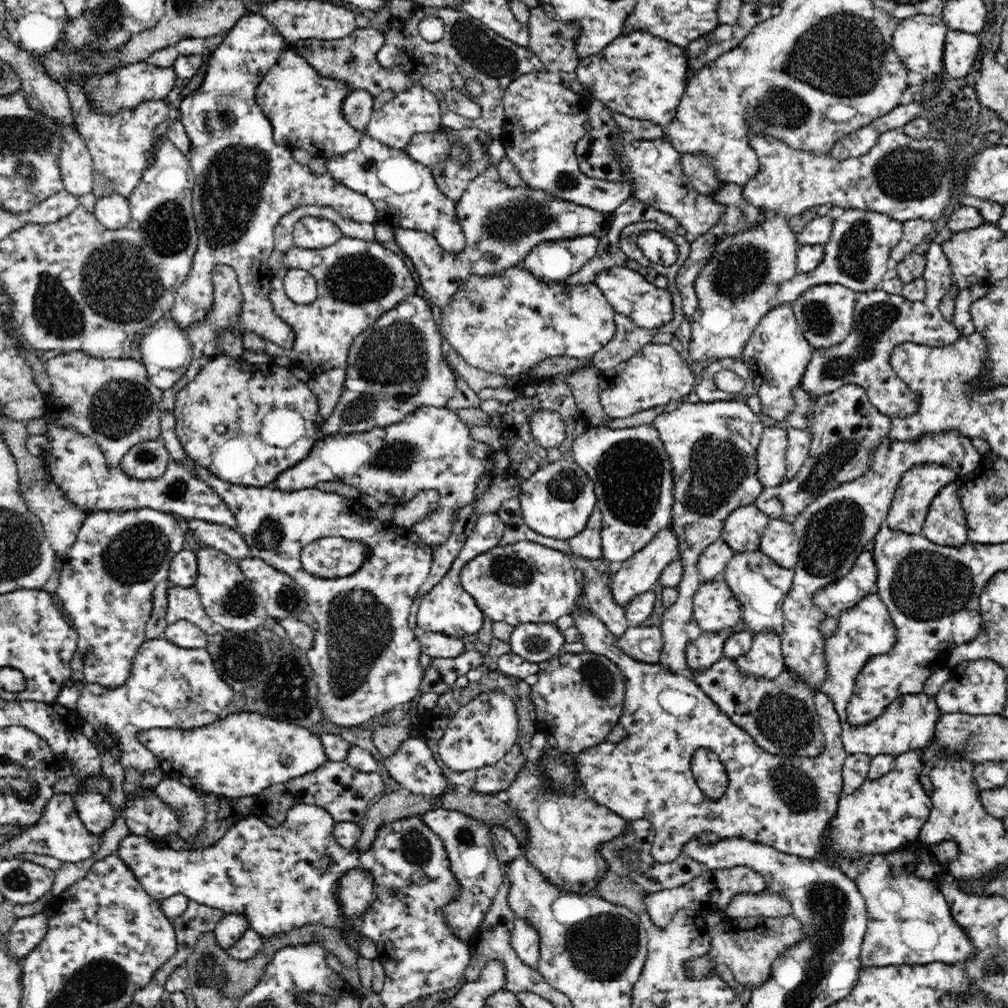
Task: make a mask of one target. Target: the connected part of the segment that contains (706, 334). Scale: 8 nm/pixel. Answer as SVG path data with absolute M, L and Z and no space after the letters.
M774 214L760 221L756 230L742 229L738 234L720 238L712 256L694 281L700 306L691 322L688 363L708 358L742 360L743 349L761 318L773 309L778 289L797 273L797 234L789 226L789 218Z

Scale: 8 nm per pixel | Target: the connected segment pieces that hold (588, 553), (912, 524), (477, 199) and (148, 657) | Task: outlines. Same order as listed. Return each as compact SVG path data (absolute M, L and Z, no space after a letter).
M595 509L590 515L585 529L578 533L576 537L569 538L569 546L572 547L573 554L581 555L582 558L601 559L602 539L601 530L604 528L604 518L602 513Z
M922 464L908 470L898 483L898 489L893 496L893 505L890 507L885 524L896 530L907 533L920 533L931 503L940 488L956 481L957 474L946 465Z
M494 138L488 146L488 155L490 166L468 184L457 202L457 219L467 241L462 251L450 253L442 250L436 237L424 231L393 228L396 244L413 262L413 274L418 274L420 289L441 310L454 299L455 292L469 276L495 274L496 271L508 270L510 266L518 266L530 250L542 242L578 237L600 240L608 234L614 220L613 213L598 212L548 197L546 193L531 191L526 184L505 184L498 173L498 162L506 155L500 138Z
M166 638L147 640L141 645L133 659L132 669L126 683L116 688L106 688L100 683L85 683L82 693L79 694L76 712L83 716L84 721L92 724L106 752L113 756L122 768L135 770L139 776L146 776L154 770L159 770L160 763L136 738L135 735L140 730L150 728L197 729L228 716L226 706L232 702L234 692L216 674L210 656L205 648L180 648Z

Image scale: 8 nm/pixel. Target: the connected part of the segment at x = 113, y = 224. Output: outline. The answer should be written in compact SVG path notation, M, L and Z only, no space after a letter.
M117 193L98 197L92 213L107 230L125 228L133 218L129 200Z

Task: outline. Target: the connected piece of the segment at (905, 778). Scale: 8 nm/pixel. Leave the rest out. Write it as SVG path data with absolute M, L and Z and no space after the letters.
M914 747L903 751L902 754L895 755L894 770L884 774L882 778L867 779L857 790L842 797L842 810L837 810L837 816L833 818L830 834L828 834L832 857L836 855L859 857L860 855L878 854L880 851L890 852L916 841L932 808L932 799L918 784L918 774L922 772L922 763L924 763L922 758L924 758L924 748Z

